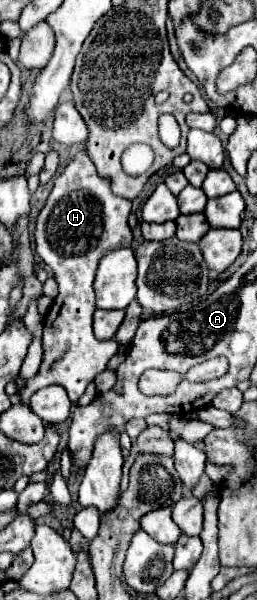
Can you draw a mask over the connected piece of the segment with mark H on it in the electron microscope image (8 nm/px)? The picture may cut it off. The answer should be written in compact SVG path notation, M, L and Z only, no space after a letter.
M80 150L56 178L46 206L38 214L34 242L40 260L52 268L60 292L54 298L54 306L50 306L46 314L46 328L42 334L44 362L38 374L30 380L24 380L20 376L16 378L22 404L28 404L30 396L38 388L46 388L52 384L64 386L70 400L78 402L86 386L96 378L96 374L106 370L108 360L116 354L118 344L114 338L98 340L94 336L92 314L96 310L96 300L92 284L100 258L112 250L130 246L130 208L132 202L112 194L108 182L96 174L96 166L84 150Z

